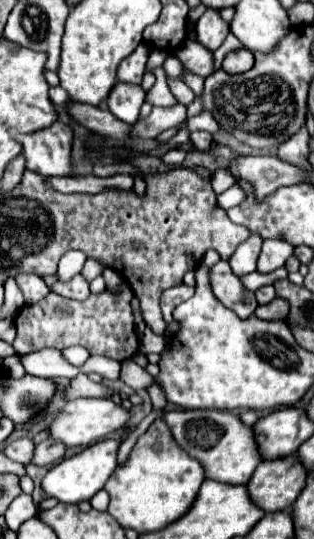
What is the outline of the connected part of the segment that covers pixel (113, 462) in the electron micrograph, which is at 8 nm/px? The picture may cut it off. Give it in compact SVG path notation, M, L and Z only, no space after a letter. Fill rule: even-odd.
M101 440L89 448L85 448L83 452L65 458L63 462L55 464L47 476L43 478L43 490L57 498L59 502L67 502L67 504L79 504L83 500L91 500L107 482L107 478L113 474L113 470L117 468L117 450L119 450L119 442L117 440Z

